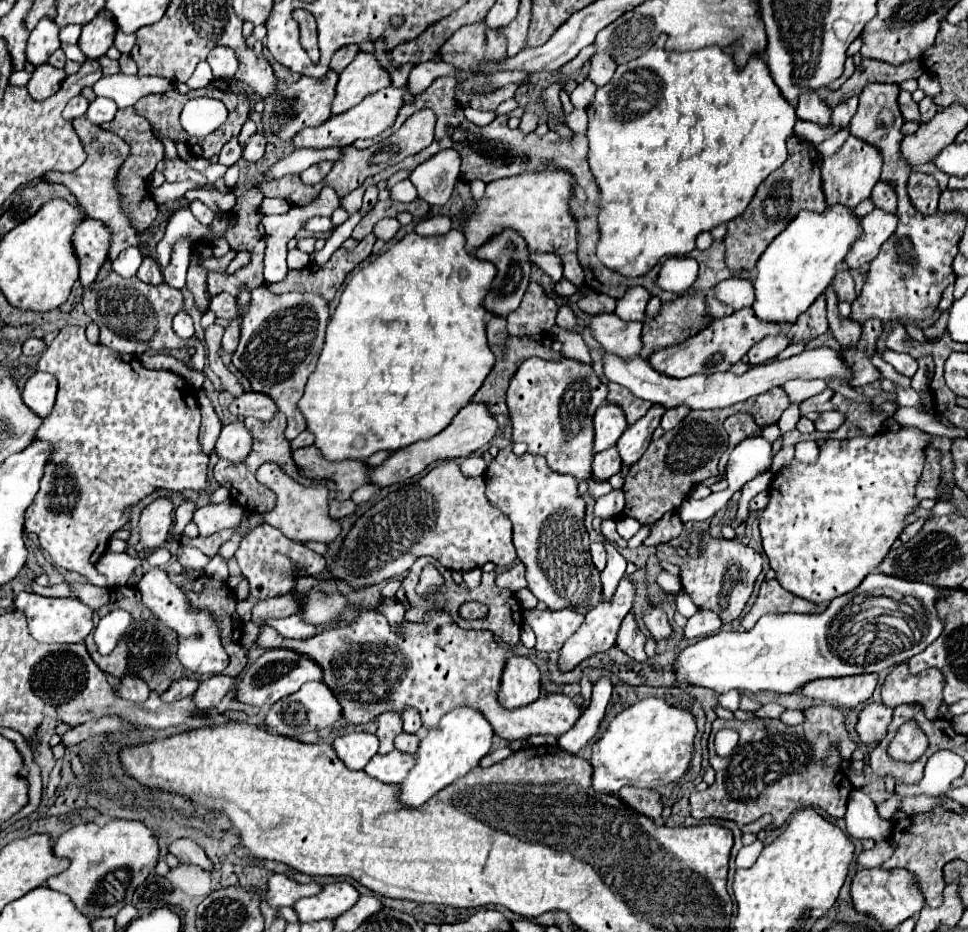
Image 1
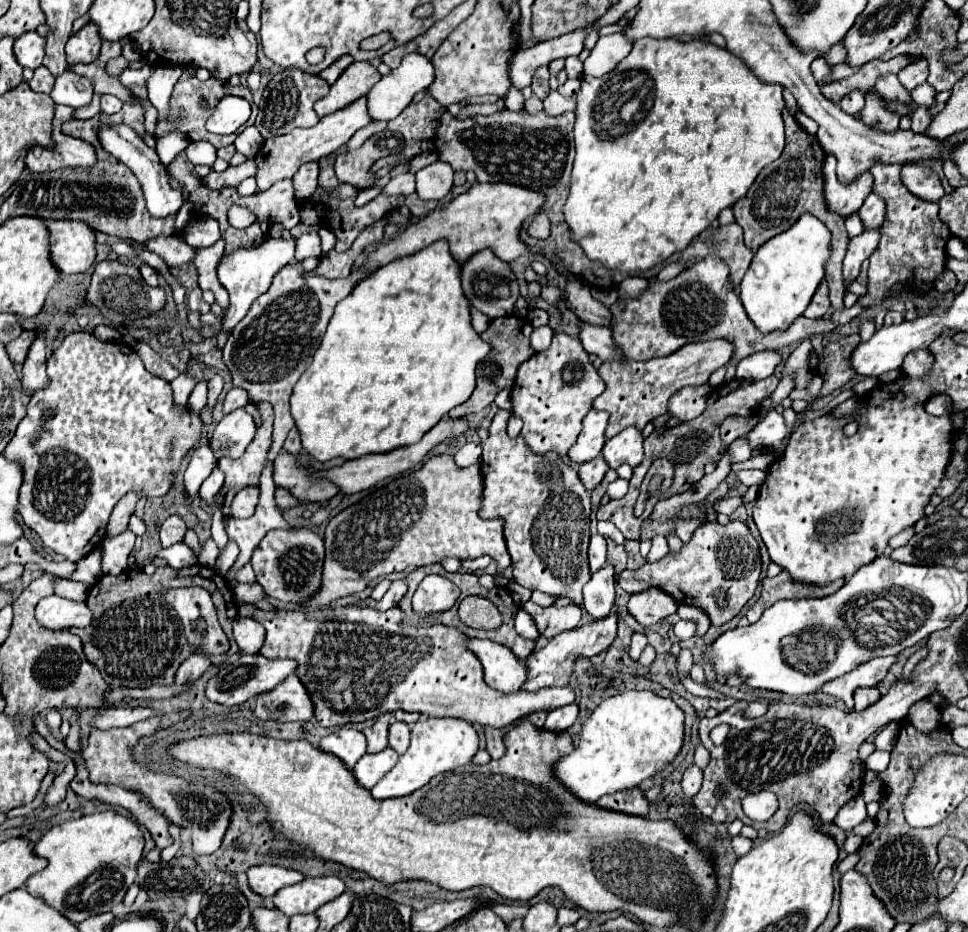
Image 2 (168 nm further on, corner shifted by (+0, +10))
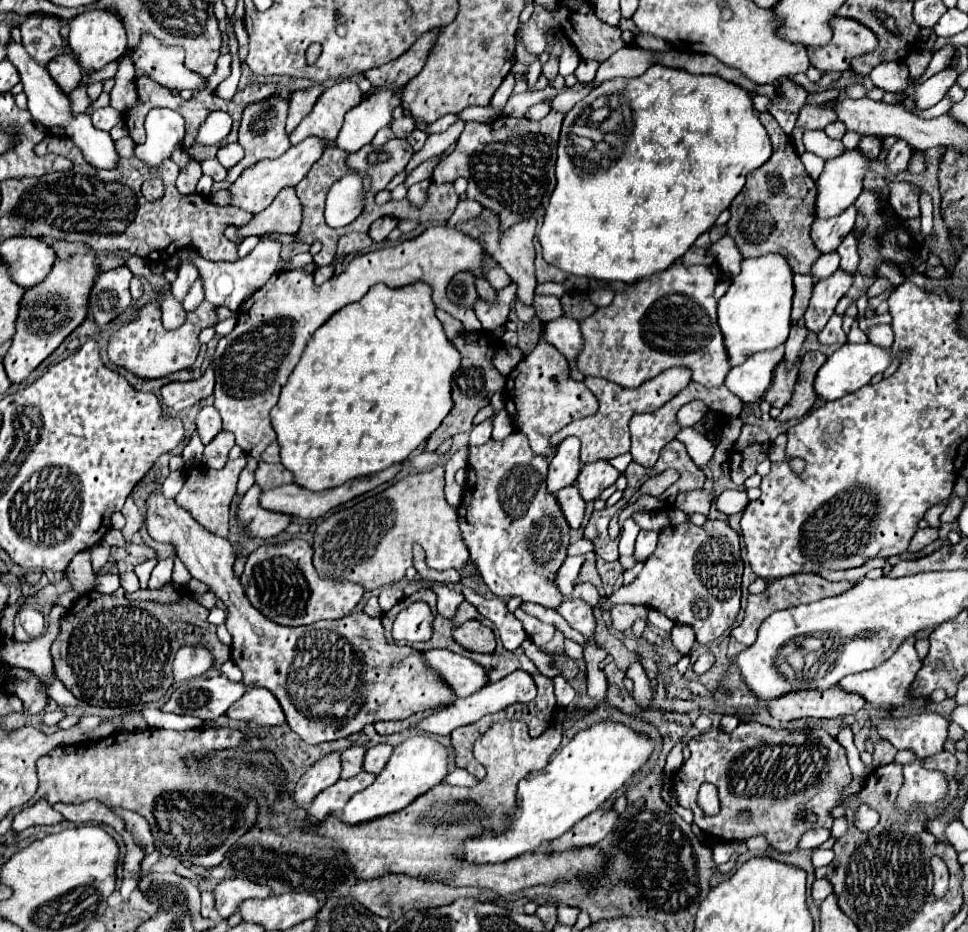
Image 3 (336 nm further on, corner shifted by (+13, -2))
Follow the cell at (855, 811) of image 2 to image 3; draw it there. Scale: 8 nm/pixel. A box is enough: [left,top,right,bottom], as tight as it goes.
[799,829,831,849]

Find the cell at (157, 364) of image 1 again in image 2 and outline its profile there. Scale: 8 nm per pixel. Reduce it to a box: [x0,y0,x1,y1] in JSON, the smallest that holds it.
[189,380,207,414]

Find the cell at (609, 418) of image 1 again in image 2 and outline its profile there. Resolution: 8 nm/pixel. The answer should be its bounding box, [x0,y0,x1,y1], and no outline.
[568,411,606,463]

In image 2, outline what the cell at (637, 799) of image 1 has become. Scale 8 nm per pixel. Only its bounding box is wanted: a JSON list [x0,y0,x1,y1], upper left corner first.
[596,787,650,817]

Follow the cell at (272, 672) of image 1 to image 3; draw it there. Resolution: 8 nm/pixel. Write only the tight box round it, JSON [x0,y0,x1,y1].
[163,675,255,721]

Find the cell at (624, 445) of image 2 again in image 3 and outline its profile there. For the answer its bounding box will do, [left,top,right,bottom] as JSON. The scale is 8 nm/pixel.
[577,459,621,501]

